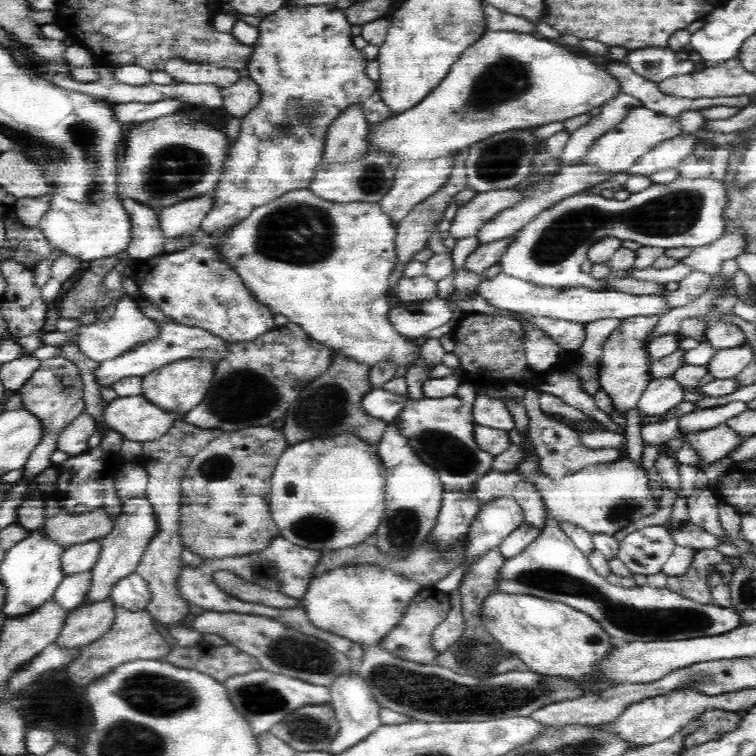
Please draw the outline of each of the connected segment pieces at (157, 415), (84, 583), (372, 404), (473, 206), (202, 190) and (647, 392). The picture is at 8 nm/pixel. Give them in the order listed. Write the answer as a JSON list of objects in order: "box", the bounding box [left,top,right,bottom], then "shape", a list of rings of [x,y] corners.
[{"box":[103,394,178,443],"shape":[[[142,394],[113,399],[106,405],[103,416],[108,430],[140,443],[158,440],[178,418],[176,412],[152,404]]]},{"box":[53,570,93,610],"shape":[[[92,570],[71,576],[65,576],[54,591],[53,600],[66,610],[74,610],[83,605],[93,583]]]},{"box":[361,386,408,423],"shape":[[[379,386],[364,396],[364,399],[361,400],[361,407],[370,416],[390,423],[394,418],[397,418],[407,398],[408,395],[406,394],[392,394]]]},{"box":[448,184,526,241],"shape":[[[526,184],[506,190],[479,192],[470,202],[463,204],[457,210],[451,220],[448,234],[456,241],[477,236],[483,224],[523,197],[524,187]]]},{"box":[118,113,231,212],"shape":[[[172,113],[154,120],[134,123],[128,131],[127,141],[123,146],[124,157],[118,173],[119,196],[137,200],[158,212],[182,200],[204,196],[218,186],[231,144],[224,130],[210,123],[206,116],[198,113]]]},{"box":[636,377,685,415],"shape":[[[674,377],[652,379],[644,388],[636,407],[646,415],[664,415],[684,401],[685,391]]]}]

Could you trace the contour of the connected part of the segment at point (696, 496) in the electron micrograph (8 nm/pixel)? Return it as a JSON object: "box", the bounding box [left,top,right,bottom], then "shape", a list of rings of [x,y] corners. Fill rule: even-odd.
{"box":[687,490,729,537],"shape":[[[696,490],[694,494],[687,497],[687,502],[688,517],[692,523],[717,537],[729,537],[720,523],[718,512],[720,500],[714,497],[710,491]]]}

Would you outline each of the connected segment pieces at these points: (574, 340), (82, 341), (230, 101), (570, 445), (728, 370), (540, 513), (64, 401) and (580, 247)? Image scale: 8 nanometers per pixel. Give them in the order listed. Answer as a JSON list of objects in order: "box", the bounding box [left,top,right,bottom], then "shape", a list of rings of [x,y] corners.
[{"box":[514,312,585,351],"shape":[[[514,312],[514,315],[540,327],[542,332],[552,337],[564,349],[575,351],[584,342],[585,323],[570,322],[563,318],[550,318],[549,316],[527,316],[519,312]]]},{"box":[73,294,161,363],"shape":[[[126,294],[119,301],[118,310],[111,319],[107,322],[98,320],[88,326],[80,325],[73,341],[88,358],[100,363],[103,360],[110,360],[110,358],[132,351],[134,347],[148,343],[150,339],[157,339],[158,335],[161,335],[158,323],[148,318],[141,311],[136,298]]]},{"box":[222,77,261,118],"shape":[[[250,77],[240,78],[236,84],[222,89],[222,93],[223,108],[232,114],[232,117],[242,118],[261,100],[258,83],[254,82]]]},{"box":[522,389,622,480],"shape":[[[526,389],[522,405],[524,405],[524,412],[528,415],[528,438],[535,447],[539,457],[539,468],[545,476],[555,480],[562,480],[562,478],[575,474],[588,466],[618,461],[618,458],[622,456],[620,450],[614,448],[588,449],[581,443],[579,432],[575,432],[575,430],[561,422],[550,420],[540,408],[540,403],[538,402],[540,393],[540,391],[535,391],[534,389]]]},{"box":[708,342,755,379],"shape":[[[750,342],[735,348],[718,349],[708,364],[708,372],[715,379],[734,378],[755,360]]]},{"box":[512,482,549,530],"shape":[[[519,482],[514,487],[512,497],[524,511],[523,524],[542,530],[544,524],[546,524],[546,518],[549,517],[549,511],[541,499],[537,488],[532,484]]]},{"box":[17,356,85,481],"shape":[[[60,356],[52,357],[41,360],[40,366],[17,392],[21,394],[24,408],[42,421],[44,430],[42,441],[34,448],[30,459],[23,467],[23,478],[28,481],[34,480],[38,474],[52,466],[50,459],[57,450],[60,433],[75,417],[85,412],[83,380],[80,369],[71,360]]]},{"box":[499,176,729,290],"shape":[[[711,176],[678,177],[670,184],[656,184],[627,199],[604,198],[592,190],[592,185],[571,194],[543,210],[521,228],[514,242],[499,258],[502,274],[527,279],[538,286],[556,288],[585,286],[592,290],[608,290],[608,284],[580,271],[591,246],[604,238],[630,240],[641,246],[676,248],[713,245],[726,232],[725,208],[729,197],[725,181]]]}]

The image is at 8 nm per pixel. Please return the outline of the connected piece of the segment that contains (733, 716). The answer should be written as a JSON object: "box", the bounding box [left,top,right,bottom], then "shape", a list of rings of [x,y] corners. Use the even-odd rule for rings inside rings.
{"box":[684,710,742,748],"shape":[[[724,710],[704,711],[697,719],[699,726],[684,737],[686,748],[697,747],[708,741],[718,740],[723,734],[733,731],[742,722],[742,715]]]}

